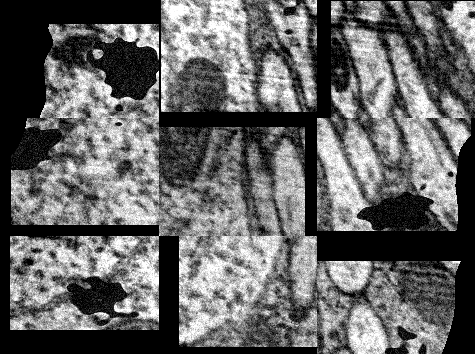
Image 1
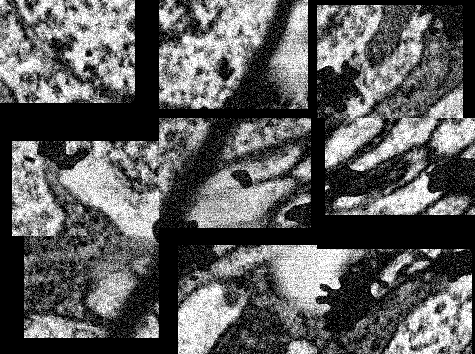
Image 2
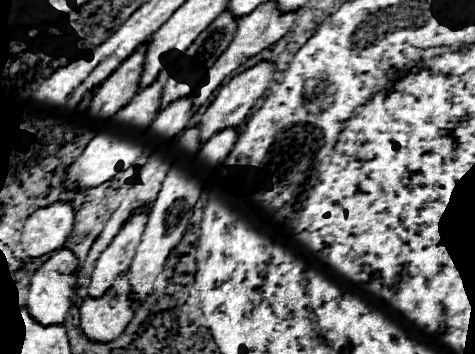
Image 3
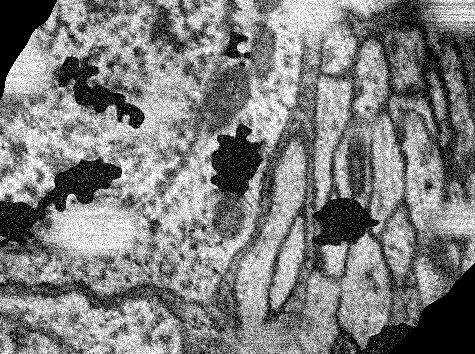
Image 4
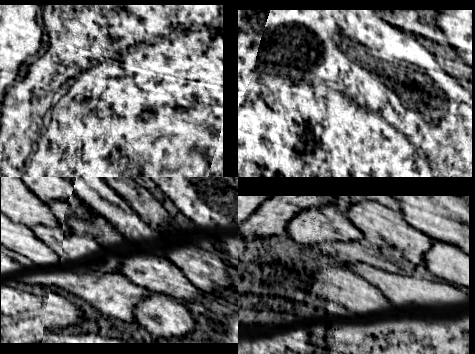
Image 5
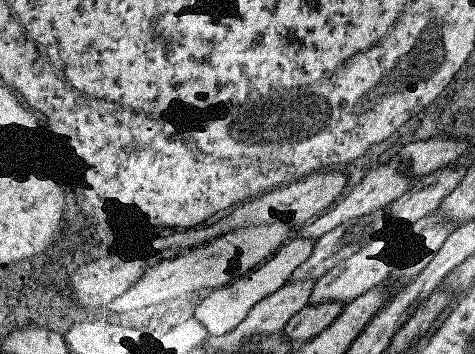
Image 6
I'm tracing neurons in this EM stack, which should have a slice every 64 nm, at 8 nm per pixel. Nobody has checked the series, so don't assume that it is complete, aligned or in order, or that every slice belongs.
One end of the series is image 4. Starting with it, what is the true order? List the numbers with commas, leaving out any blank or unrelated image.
4, 5, 6, 1, 3, 2

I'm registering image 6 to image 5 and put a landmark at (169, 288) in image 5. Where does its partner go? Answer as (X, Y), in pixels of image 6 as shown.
(420, 192)

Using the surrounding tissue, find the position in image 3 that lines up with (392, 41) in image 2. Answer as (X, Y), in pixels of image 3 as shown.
(383, 19)

